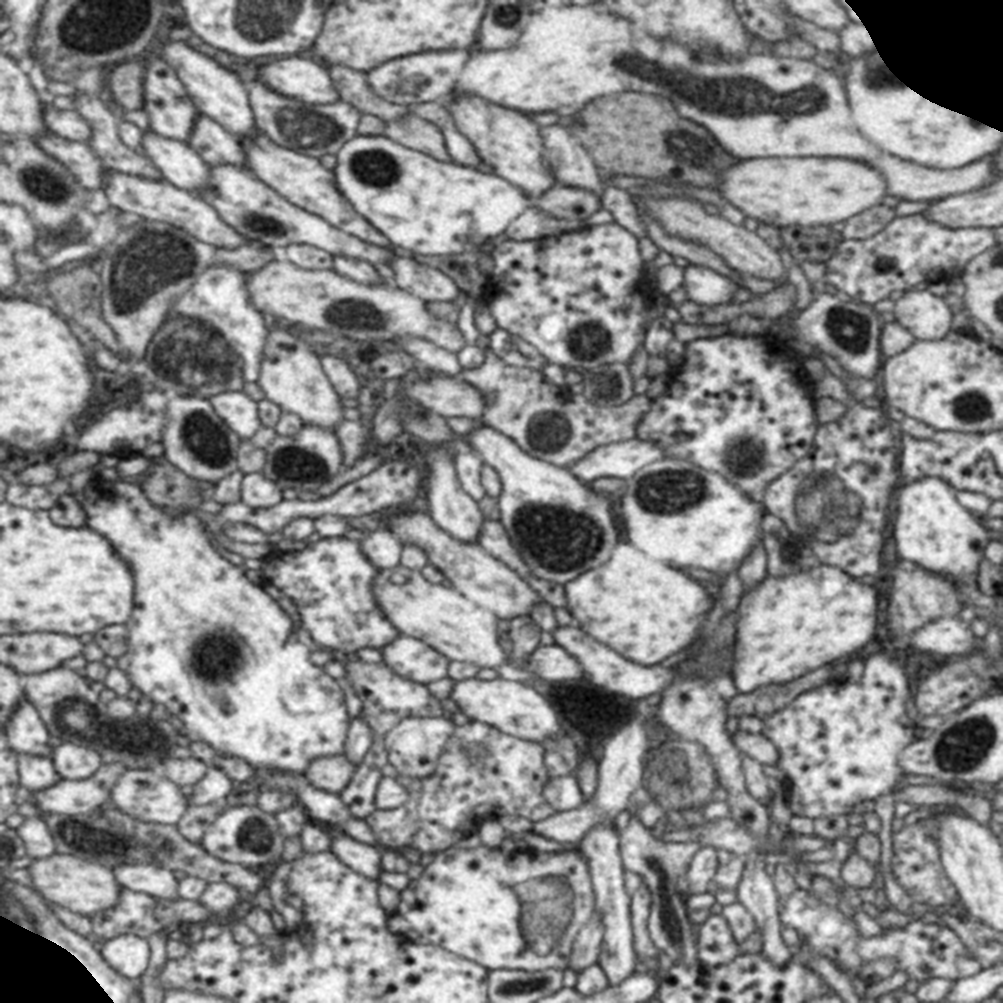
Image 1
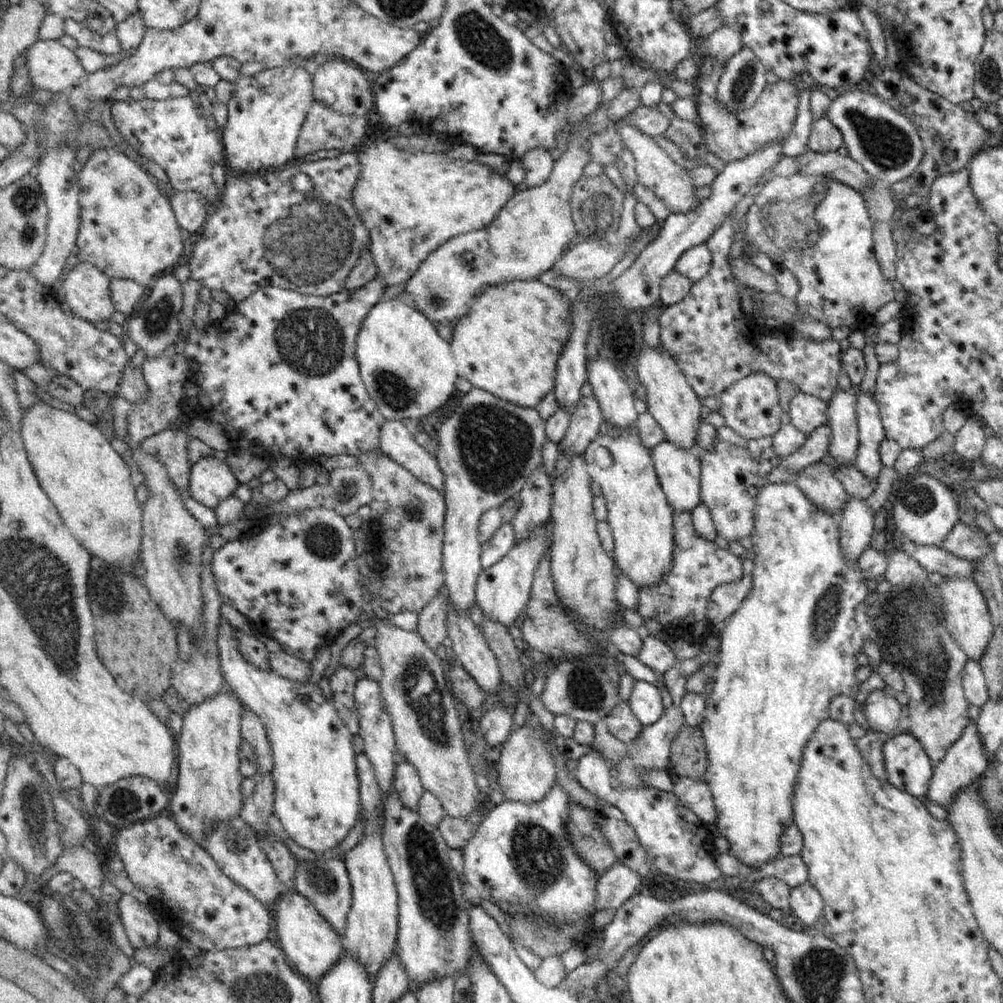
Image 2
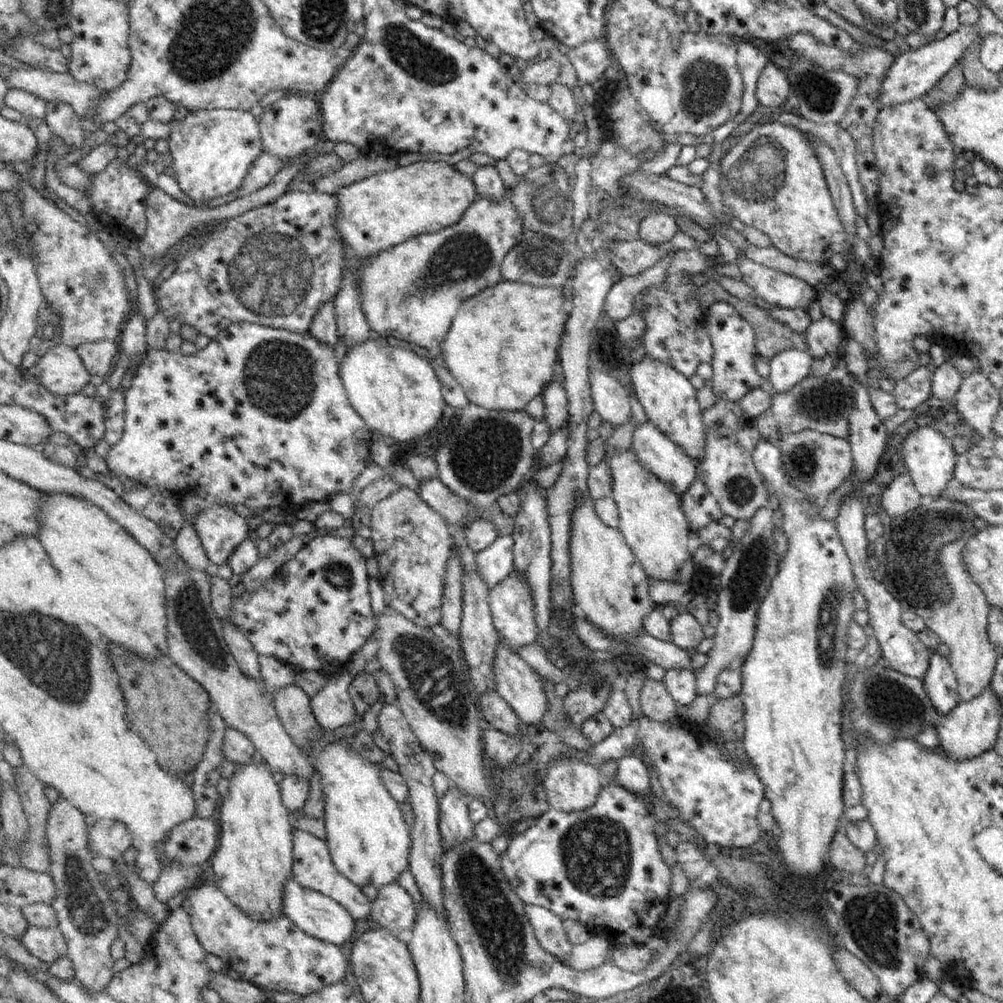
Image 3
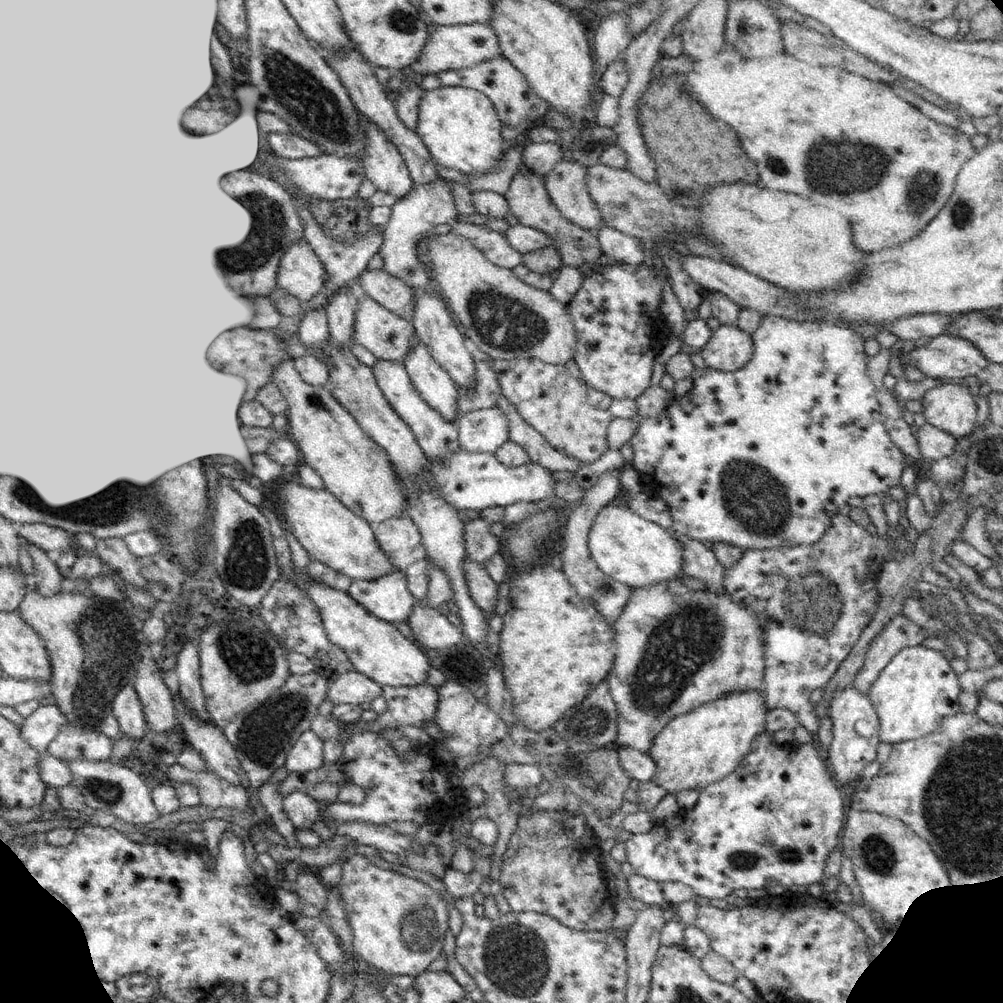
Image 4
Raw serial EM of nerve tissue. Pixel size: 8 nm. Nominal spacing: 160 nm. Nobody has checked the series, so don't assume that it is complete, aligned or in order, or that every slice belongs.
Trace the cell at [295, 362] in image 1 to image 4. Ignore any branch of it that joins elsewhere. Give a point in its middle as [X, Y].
[301, 273]

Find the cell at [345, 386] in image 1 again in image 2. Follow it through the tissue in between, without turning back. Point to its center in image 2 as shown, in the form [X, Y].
[494, 725]

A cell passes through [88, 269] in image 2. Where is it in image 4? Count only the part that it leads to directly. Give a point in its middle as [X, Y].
[951, 408]

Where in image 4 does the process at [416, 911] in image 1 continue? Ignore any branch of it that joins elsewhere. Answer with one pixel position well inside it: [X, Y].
[400, 922]

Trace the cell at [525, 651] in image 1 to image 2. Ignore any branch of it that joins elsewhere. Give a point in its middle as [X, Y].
[583, 421]

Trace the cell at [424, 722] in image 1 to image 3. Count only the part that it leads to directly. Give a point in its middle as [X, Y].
[733, 373]

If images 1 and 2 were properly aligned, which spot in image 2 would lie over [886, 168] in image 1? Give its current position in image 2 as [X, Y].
[2, 406]

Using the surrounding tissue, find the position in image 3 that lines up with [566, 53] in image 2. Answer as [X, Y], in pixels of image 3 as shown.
[497, 49]

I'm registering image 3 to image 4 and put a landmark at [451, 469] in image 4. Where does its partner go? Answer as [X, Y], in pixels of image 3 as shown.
[532, 553]

